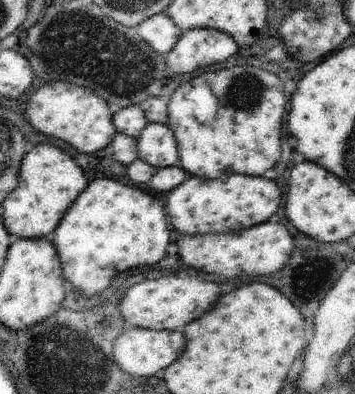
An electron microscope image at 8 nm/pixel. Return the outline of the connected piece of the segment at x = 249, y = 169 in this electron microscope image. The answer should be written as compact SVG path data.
M252 66L210 71L183 83L168 97L168 124L177 139L179 167L195 177L263 176L281 154L281 128L290 88L276 74Z

